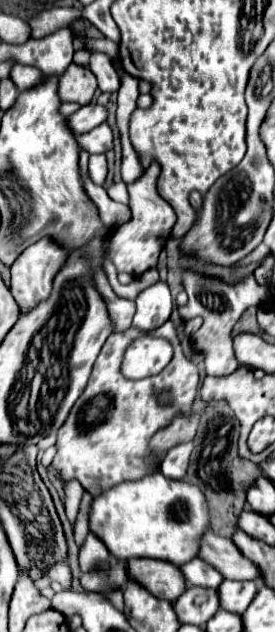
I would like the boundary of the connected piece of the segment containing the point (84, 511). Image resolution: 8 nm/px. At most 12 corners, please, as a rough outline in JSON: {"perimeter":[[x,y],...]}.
{"perimeter":[[84,493],[75,521],[79,549],[89,533],[88,511],[93,496]]}

